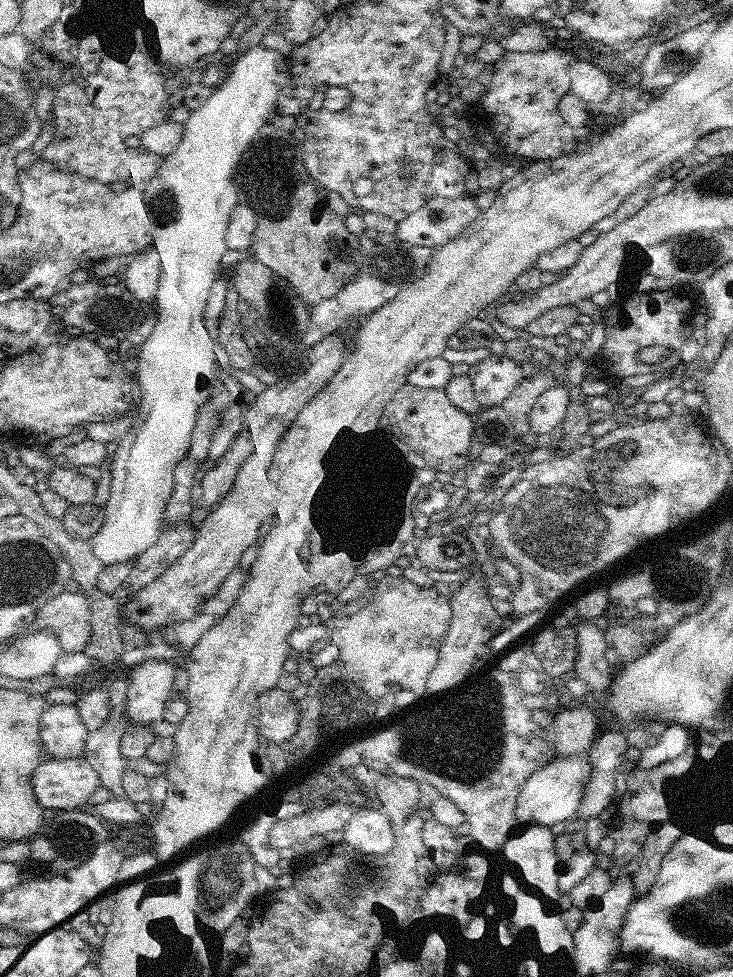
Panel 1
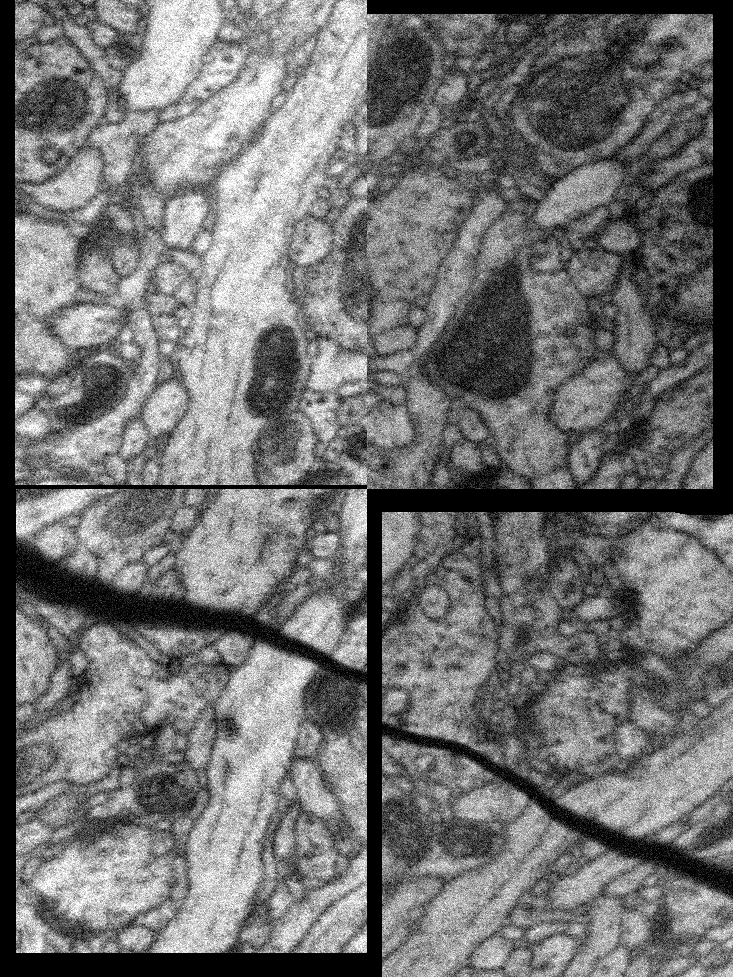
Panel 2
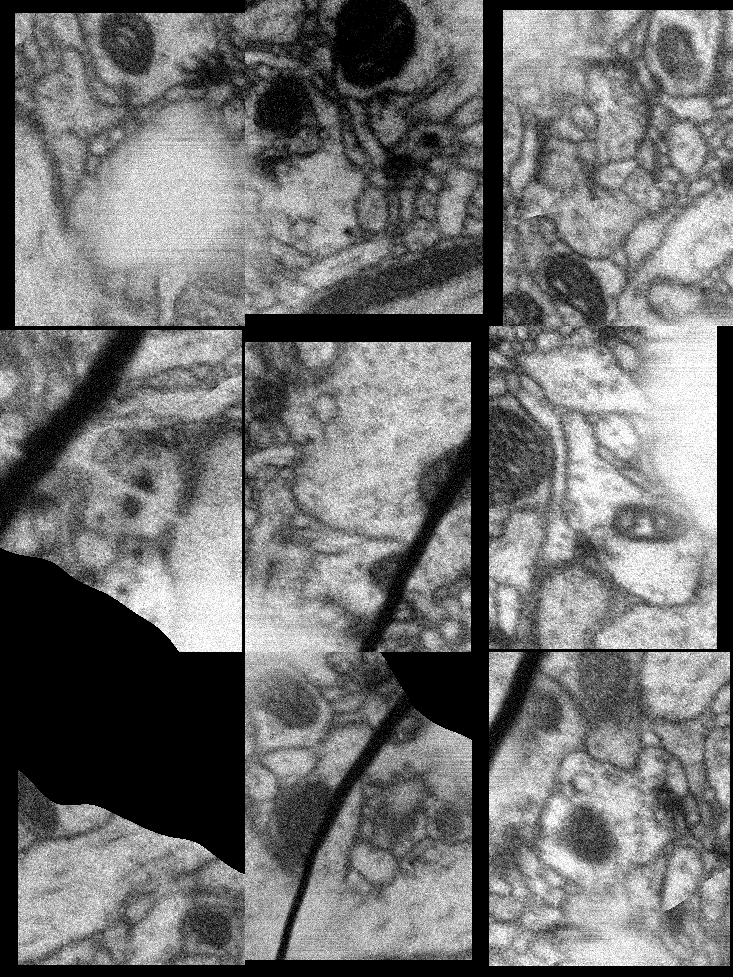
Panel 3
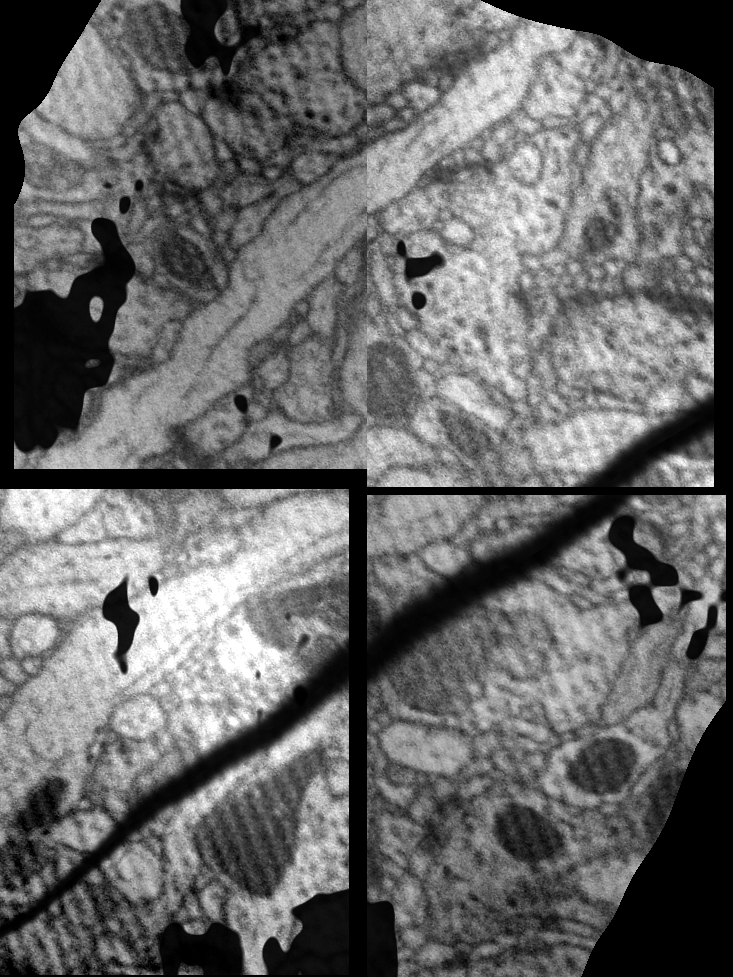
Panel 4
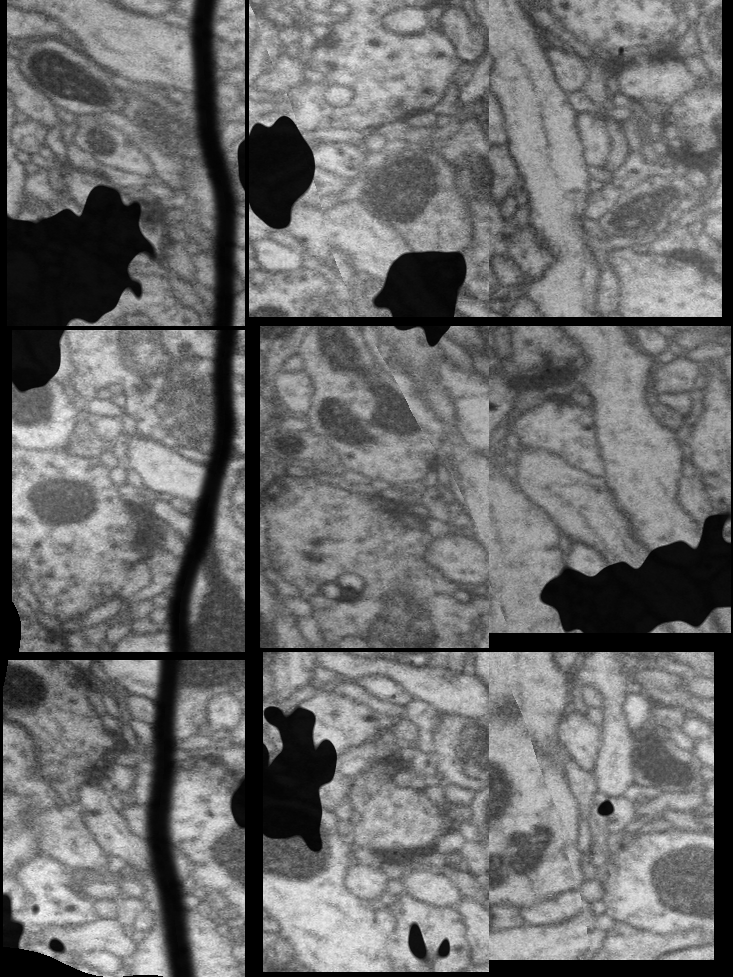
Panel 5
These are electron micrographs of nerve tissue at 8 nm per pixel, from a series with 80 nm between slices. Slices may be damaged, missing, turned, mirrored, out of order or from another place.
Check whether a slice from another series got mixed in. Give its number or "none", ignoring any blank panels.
3

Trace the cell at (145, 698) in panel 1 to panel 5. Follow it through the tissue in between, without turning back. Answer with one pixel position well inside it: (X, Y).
(586, 566)

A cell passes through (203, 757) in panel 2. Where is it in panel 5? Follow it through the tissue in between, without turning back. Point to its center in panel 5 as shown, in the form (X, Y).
(596, 142)

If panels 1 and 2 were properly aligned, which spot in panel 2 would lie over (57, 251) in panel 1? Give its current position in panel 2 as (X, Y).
(113, 725)

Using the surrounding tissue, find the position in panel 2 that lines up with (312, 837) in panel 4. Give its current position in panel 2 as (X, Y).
(542, 319)

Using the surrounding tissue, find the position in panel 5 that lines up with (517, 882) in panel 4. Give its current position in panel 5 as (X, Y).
(44, 543)

